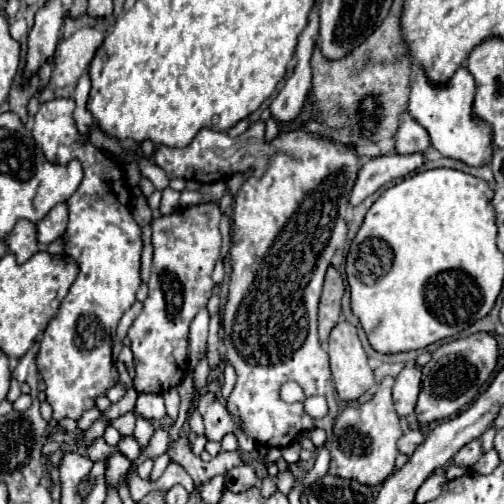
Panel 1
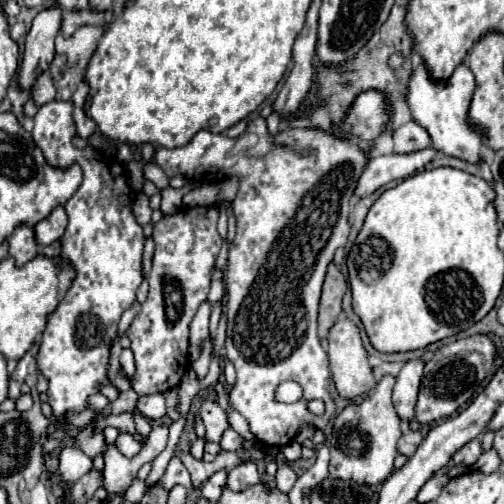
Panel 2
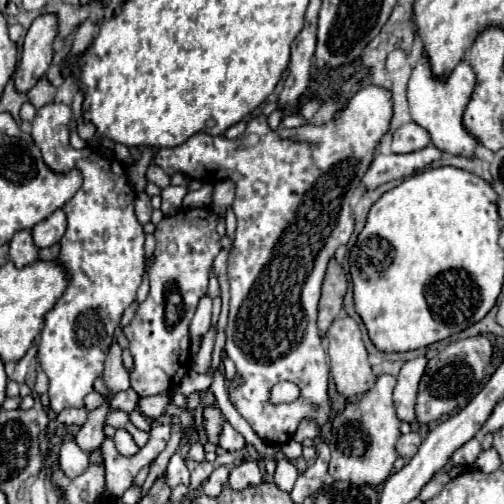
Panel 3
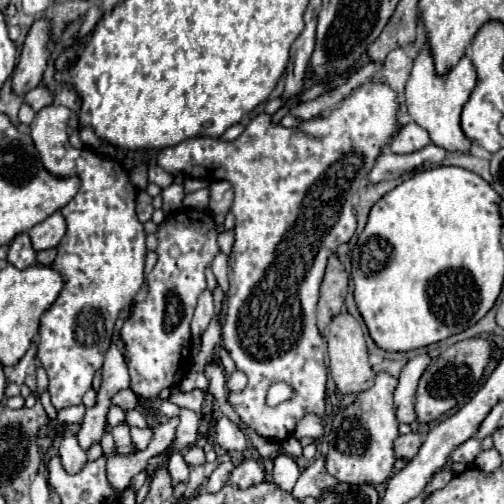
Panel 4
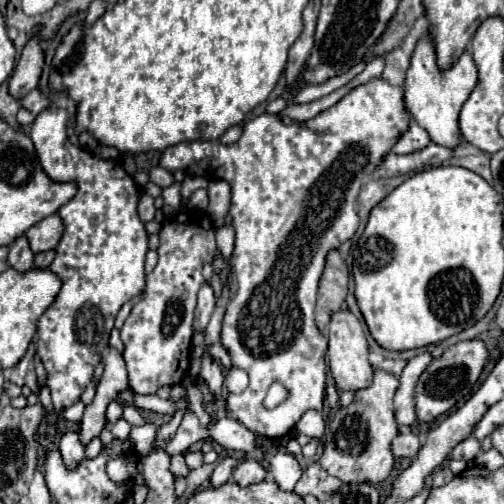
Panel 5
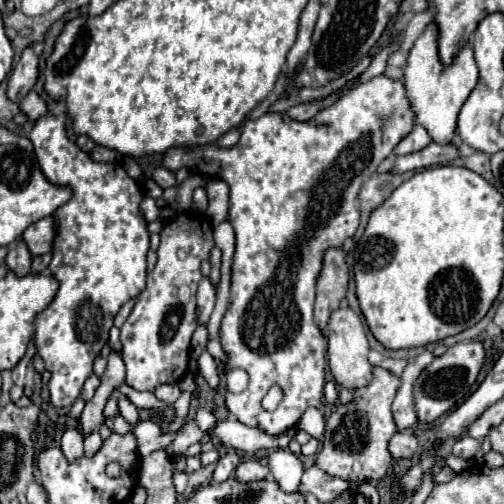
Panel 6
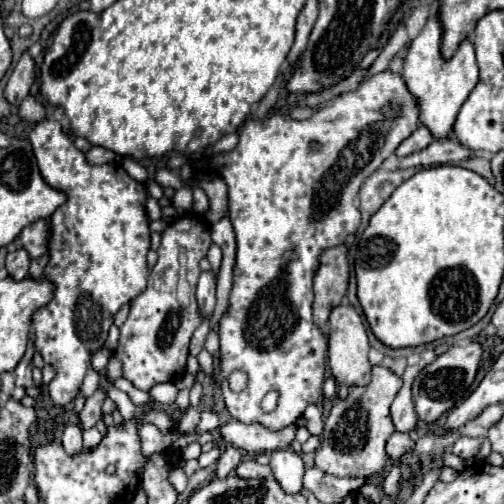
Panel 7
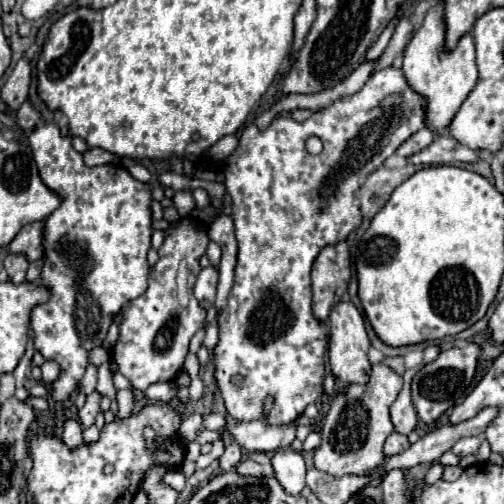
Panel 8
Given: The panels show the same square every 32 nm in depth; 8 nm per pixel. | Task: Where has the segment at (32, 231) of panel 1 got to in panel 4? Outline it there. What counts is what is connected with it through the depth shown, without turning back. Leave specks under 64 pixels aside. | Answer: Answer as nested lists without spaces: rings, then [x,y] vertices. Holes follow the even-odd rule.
[[[18,234],[14,238],[14,242],[10,244],[8,262],[14,268],[18,268],[18,270],[26,270],[26,268],[30,268],[30,266],[36,264],[36,252],[32,250],[32,244],[30,244],[28,234]]]

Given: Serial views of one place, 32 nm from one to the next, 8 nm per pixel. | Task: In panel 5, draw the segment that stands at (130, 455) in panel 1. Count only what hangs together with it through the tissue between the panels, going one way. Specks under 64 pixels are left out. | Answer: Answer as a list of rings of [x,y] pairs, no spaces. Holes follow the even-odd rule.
[[[123,418],[119,419],[111,428],[113,436],[121,441],[129,439],[130,430],[130,424],[128,424],[128,422],[126,422]]]

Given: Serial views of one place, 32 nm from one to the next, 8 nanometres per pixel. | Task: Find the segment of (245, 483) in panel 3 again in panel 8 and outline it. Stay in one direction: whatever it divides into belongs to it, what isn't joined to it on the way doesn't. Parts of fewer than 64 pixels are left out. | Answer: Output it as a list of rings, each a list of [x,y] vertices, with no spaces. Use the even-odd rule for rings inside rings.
[[[250,458],[242,460],[242,462],[236,466],[236,470],[238,470],[238,474],[242,474],[242,476],[274,476],[274,470],[272,470],[270,464],[260,464],[260,462],[250,460]]]

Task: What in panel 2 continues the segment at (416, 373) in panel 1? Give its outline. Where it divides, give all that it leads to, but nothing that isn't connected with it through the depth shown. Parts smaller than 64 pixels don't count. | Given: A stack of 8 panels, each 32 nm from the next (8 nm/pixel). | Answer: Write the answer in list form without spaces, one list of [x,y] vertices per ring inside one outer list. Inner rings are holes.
[[[416,358],[410,360],[402,366],[396,386],[394,386],[394,406],[396,412],[402,420],[412,420],[414,418],[414,406],[416,406],[416,396],[418,396],[418,386],[424,370],[424,360]]]

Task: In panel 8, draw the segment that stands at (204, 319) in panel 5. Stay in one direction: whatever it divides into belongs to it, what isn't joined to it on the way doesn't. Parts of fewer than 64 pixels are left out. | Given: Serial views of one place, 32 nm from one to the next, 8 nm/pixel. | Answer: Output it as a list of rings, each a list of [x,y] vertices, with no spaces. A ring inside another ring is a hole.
[[[210,264],[210,266],[202,268],[202,272],[198,274],[196,284],[194,284],[194,296],[198,298],[198,302],[204,308],[208,308],[214,302],[216,286],[218,286],[218,268]]]

